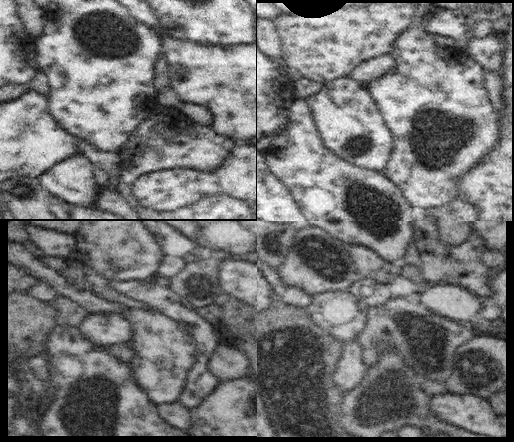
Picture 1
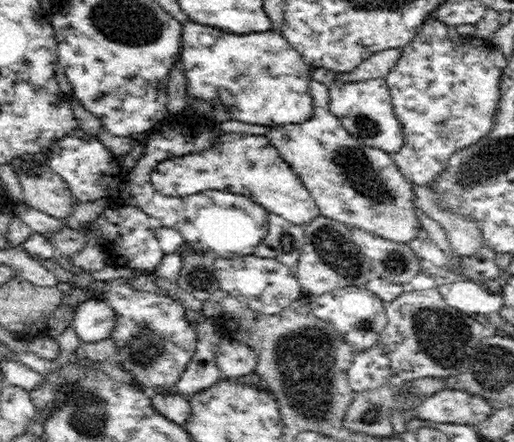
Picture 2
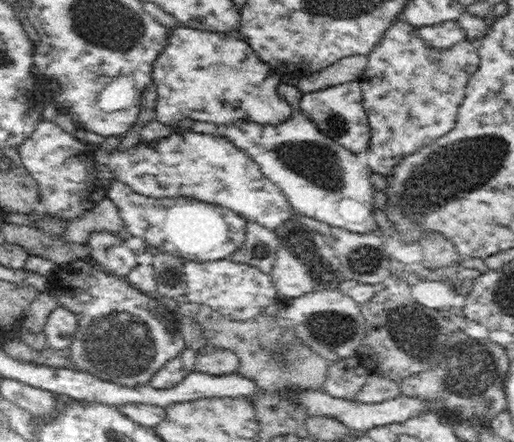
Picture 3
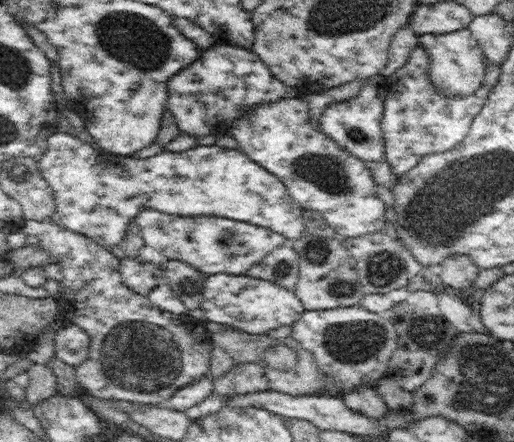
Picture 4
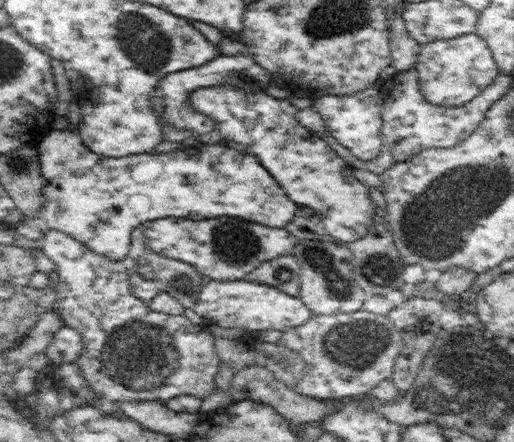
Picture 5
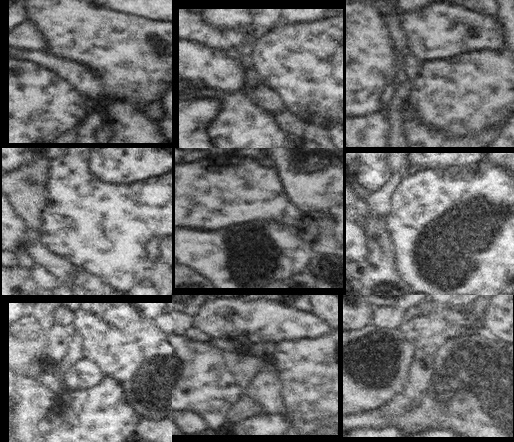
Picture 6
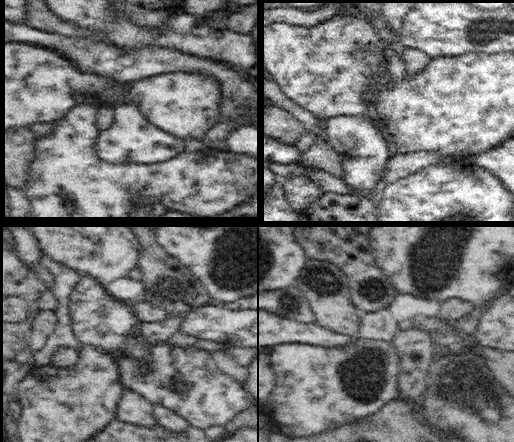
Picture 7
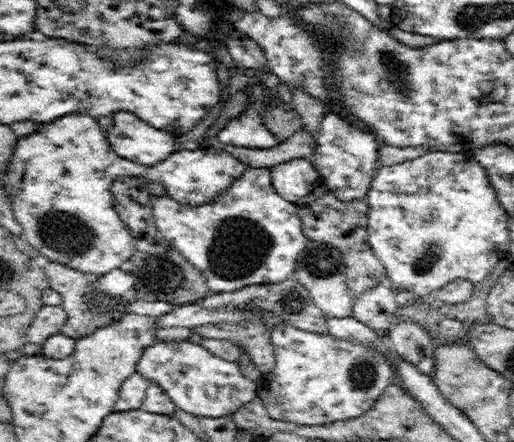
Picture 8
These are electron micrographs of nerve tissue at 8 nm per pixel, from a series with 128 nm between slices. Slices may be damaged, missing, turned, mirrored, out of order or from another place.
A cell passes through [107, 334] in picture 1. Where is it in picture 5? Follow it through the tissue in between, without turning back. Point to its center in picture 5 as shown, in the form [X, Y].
[67, 346]

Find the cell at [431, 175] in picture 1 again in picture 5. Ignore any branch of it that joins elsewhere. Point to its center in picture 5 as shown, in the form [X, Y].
[411, 124]

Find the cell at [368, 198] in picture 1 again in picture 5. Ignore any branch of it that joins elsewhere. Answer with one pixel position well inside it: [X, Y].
[303, 163]

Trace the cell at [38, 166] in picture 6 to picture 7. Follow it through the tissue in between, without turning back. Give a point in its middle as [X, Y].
[10, 152]

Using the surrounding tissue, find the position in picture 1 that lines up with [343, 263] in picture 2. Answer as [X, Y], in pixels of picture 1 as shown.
[328, 269]

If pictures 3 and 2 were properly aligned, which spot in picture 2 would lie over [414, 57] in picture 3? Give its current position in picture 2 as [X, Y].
[443, 57]

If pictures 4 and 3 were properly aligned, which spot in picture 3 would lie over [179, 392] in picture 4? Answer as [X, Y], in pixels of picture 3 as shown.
[157, 379]

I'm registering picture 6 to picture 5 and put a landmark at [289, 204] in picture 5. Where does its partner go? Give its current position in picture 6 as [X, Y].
[303, 215]

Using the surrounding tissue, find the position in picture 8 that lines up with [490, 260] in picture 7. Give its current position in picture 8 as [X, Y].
[487, 241]

